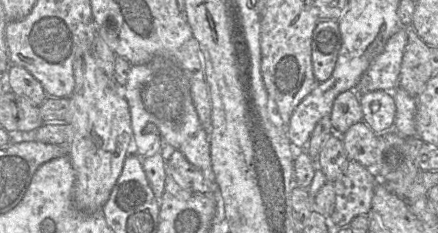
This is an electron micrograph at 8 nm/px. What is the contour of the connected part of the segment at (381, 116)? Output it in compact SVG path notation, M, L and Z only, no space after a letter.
M376 90L359 96L363 121L378 134L394 126L396 106L389 91Z

